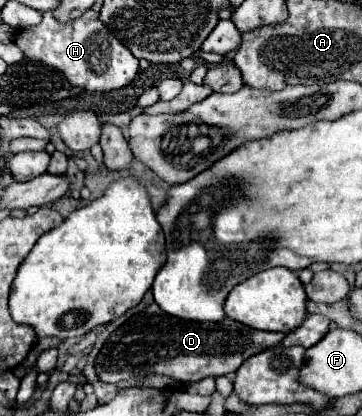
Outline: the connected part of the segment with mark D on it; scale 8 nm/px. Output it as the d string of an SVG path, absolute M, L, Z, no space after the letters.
M156 303L148 305L142 313L132 315L124 325L120 325L104 343L96 357L96 375L102 383L118 383L128 381L142 375L166 375L182 383L202 381L206 377L222 377L228 373L234 373L242 361L248 357L260 353L262 349L274 347L284 339L284 333L270 333L270 331L256 331L252 327L246 327L230 317L224 317L224 321L184 321L178 317L172 317L164 313Z

